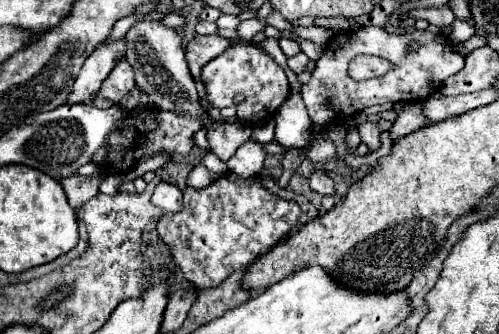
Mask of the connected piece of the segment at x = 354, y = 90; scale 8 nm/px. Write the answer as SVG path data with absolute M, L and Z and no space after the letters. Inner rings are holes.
M370 25L360 30L338 32L328 40L324 54L316 62L310 82L302 86L300 96L312 118L312 126L328 128L332 124L340 124L352 118L356 112L362 112L368 106L388 104L388 102L392 104L420 102L432 92L436 92L446 78L458 74L462 68L464 68L464 58L454 50L454 46L442 34L434 34L430 30L414 30L412 34L410 32L408 34L388 34L381 27ZM412 40L418 40L420 48L416 52L406 52L406 44ZM358 54L382 56L384 60L392 62L394 68L380 78L356 82L348 76L348 64ZM320 112L322 114L330 112L332 118L318 118Z

